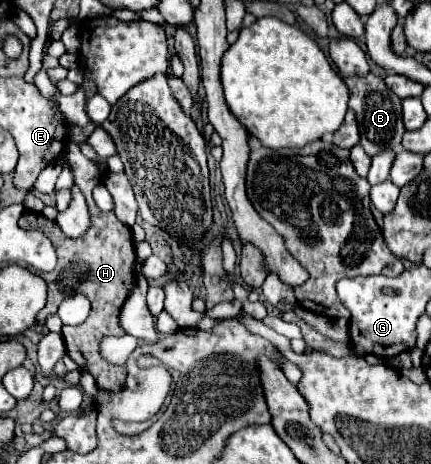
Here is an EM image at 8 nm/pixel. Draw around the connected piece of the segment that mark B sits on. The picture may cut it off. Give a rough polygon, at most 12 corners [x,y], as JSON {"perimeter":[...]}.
{"perimeter":[[381,76],[345,78],[369,156],[397,150],[401,100]]}

